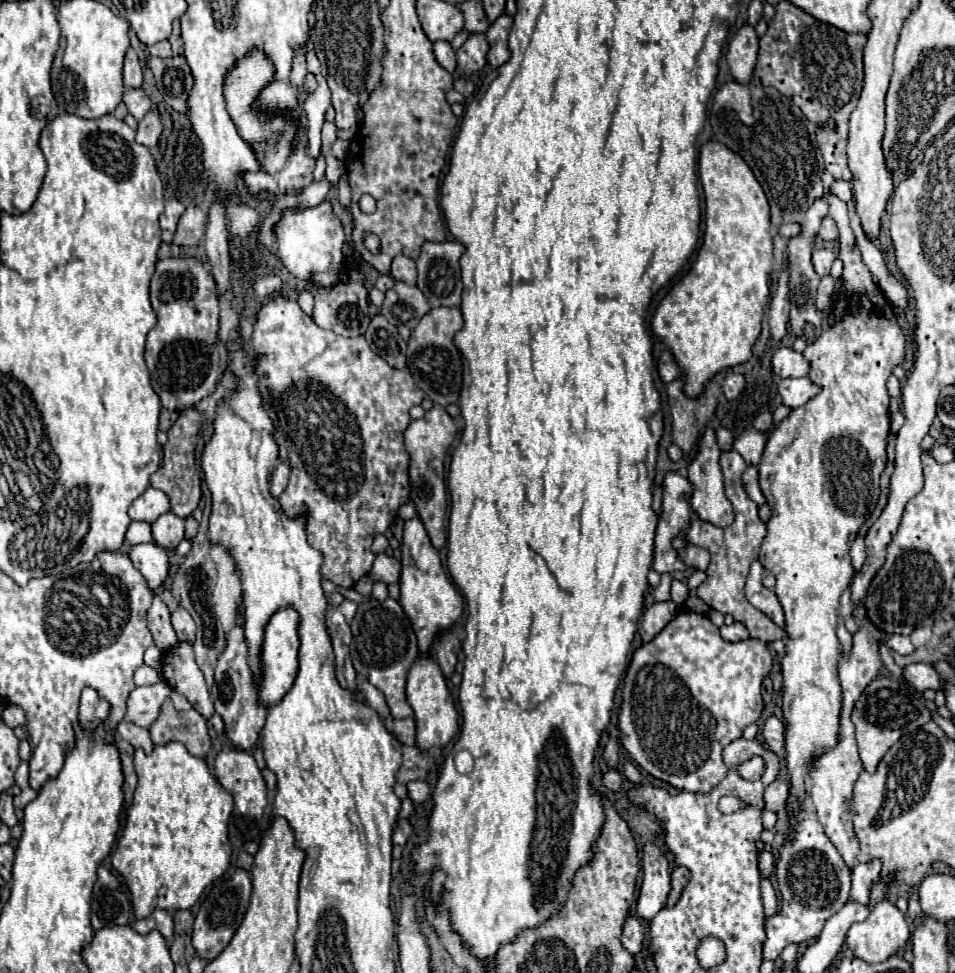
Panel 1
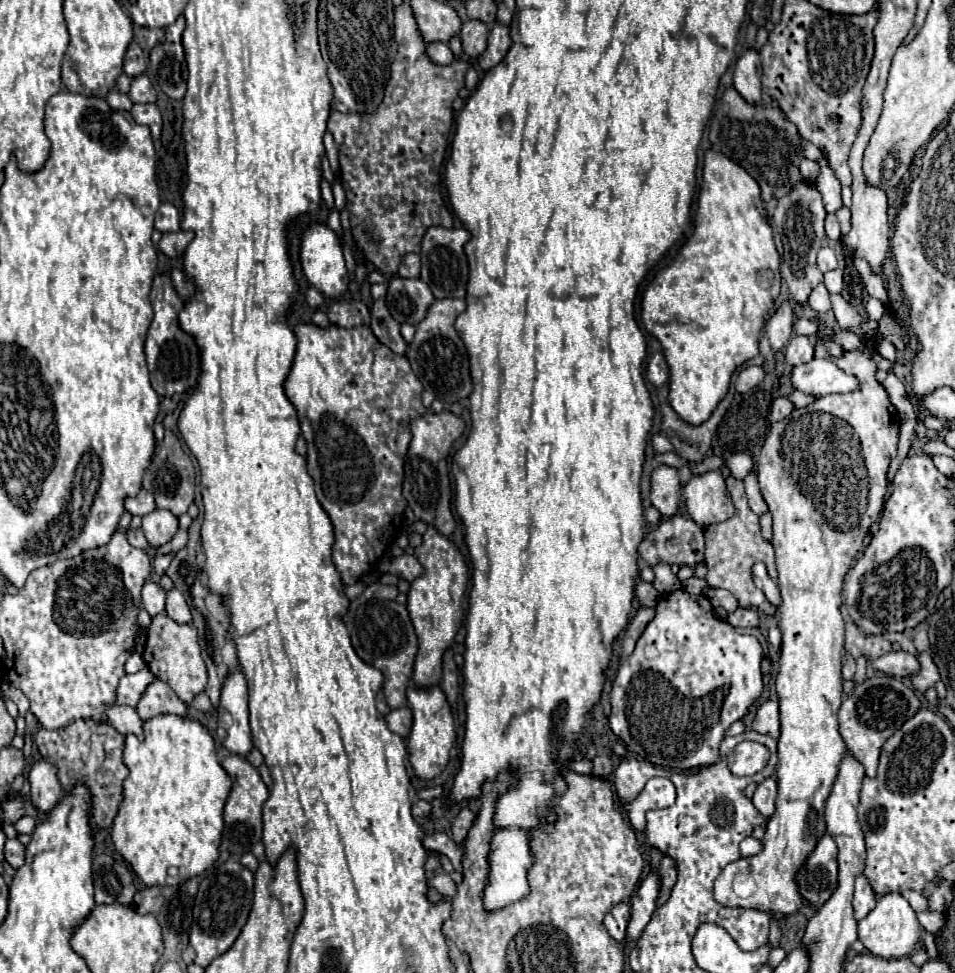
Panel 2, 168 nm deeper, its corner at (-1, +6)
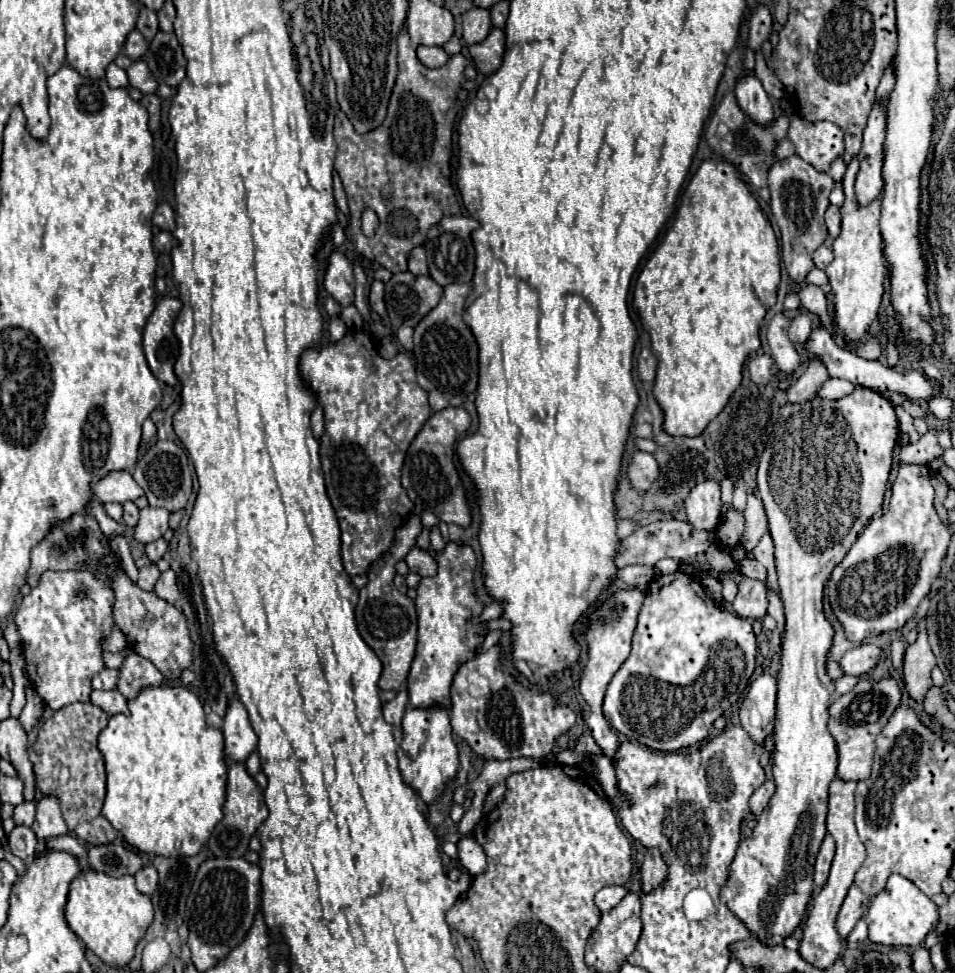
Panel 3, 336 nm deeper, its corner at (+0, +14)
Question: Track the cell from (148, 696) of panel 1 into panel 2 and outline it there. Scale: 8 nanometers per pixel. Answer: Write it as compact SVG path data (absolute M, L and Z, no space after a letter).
M143 667L139 673L135 675L125 675L121 681L119 681L119 687L117 687L117 703L121 705L129 705L129 707L137 707L139 699L143 697L145 689L155 681L155 675Z

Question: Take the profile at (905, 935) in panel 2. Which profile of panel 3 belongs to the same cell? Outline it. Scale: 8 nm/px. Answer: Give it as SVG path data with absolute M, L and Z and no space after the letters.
M890 875L886 887L870 901L870 907L864 913L864 921L868 923L868 937L874 943L890 947L920 947L926 935L936 927L938 905L928 895L924 895L910 879L902 875Z

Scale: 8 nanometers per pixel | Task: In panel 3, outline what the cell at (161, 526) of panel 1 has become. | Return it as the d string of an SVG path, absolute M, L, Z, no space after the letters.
M156 507L140 509L140 519L134 527L134 539L140 543L152 543L160 539L168 529L168 517L170 513L166 509L156 509Z

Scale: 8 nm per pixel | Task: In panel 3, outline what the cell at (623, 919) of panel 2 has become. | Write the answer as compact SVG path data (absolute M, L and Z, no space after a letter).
M622 885L602 887L602 889L596 893L596 897L594 897L596 907L598 907L602 913L606 913L608 909L614 909L614 907L622 901L622 897L624 897L626 893L628 893L628 891L626 891Z

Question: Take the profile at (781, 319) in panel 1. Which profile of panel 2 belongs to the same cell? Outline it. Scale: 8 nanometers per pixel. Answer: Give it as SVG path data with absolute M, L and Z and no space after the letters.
M783 301L783 305L773 313L773 317L765 325L773 351L781 351L785 347L785 343L793 337L793 321L795 321L793 309L791 309L789 301Z

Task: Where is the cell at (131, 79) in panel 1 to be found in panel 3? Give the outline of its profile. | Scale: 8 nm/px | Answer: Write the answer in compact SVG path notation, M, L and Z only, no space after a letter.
M134 29L134 31L128 35L128 39L126 39L126 43L124 43L122 53L124 53L124 55L128 55L132 61L138 61L146 51L148 51L148 41L142 37L142 33L140 33L140 31L136 31L136 29Z

